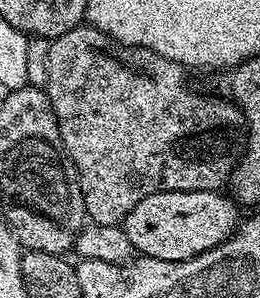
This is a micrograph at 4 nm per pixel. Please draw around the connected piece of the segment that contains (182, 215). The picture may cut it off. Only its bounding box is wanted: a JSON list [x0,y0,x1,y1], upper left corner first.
[121,191,240,261]

